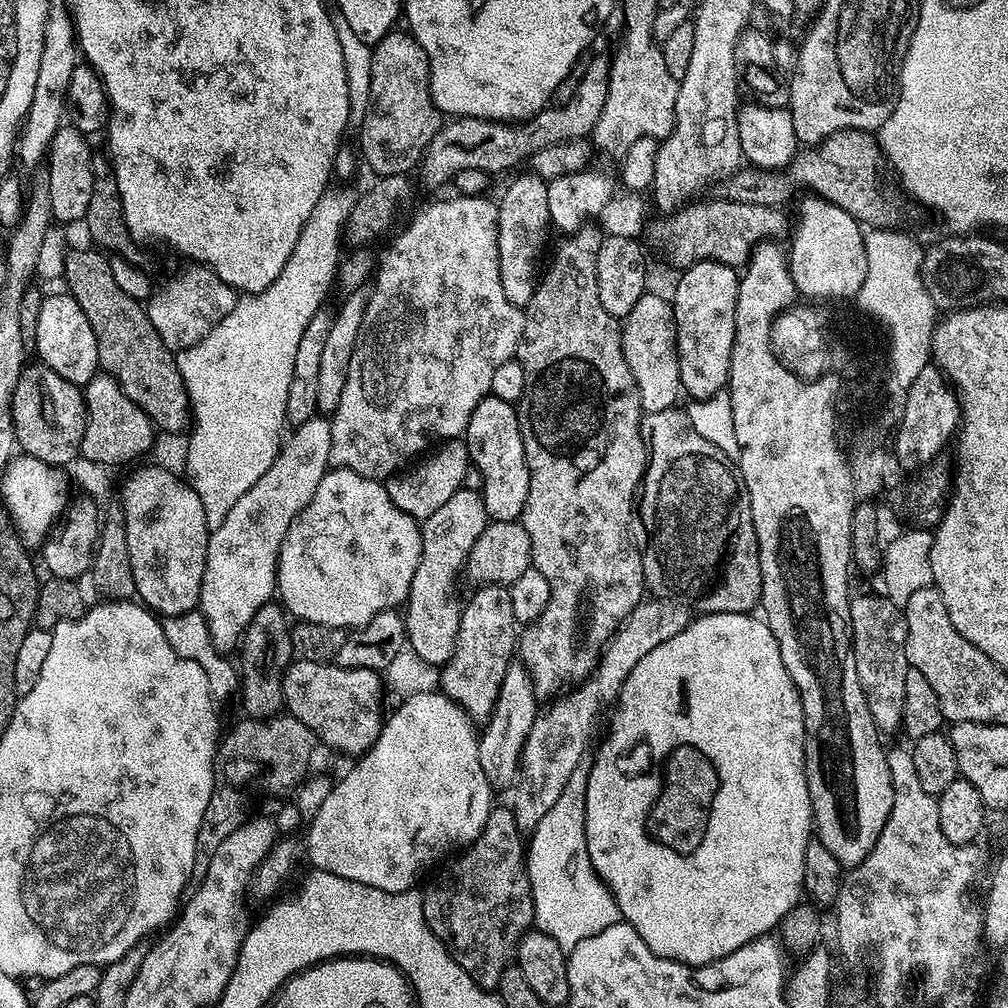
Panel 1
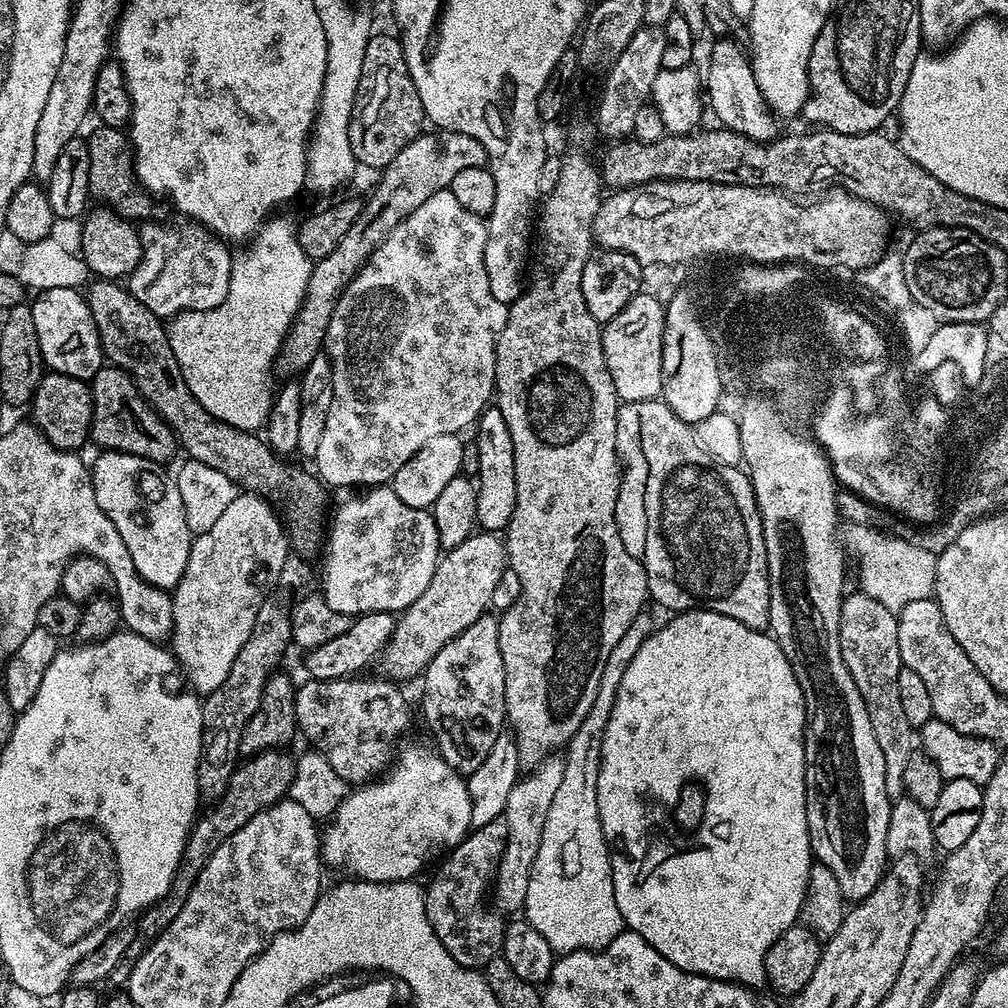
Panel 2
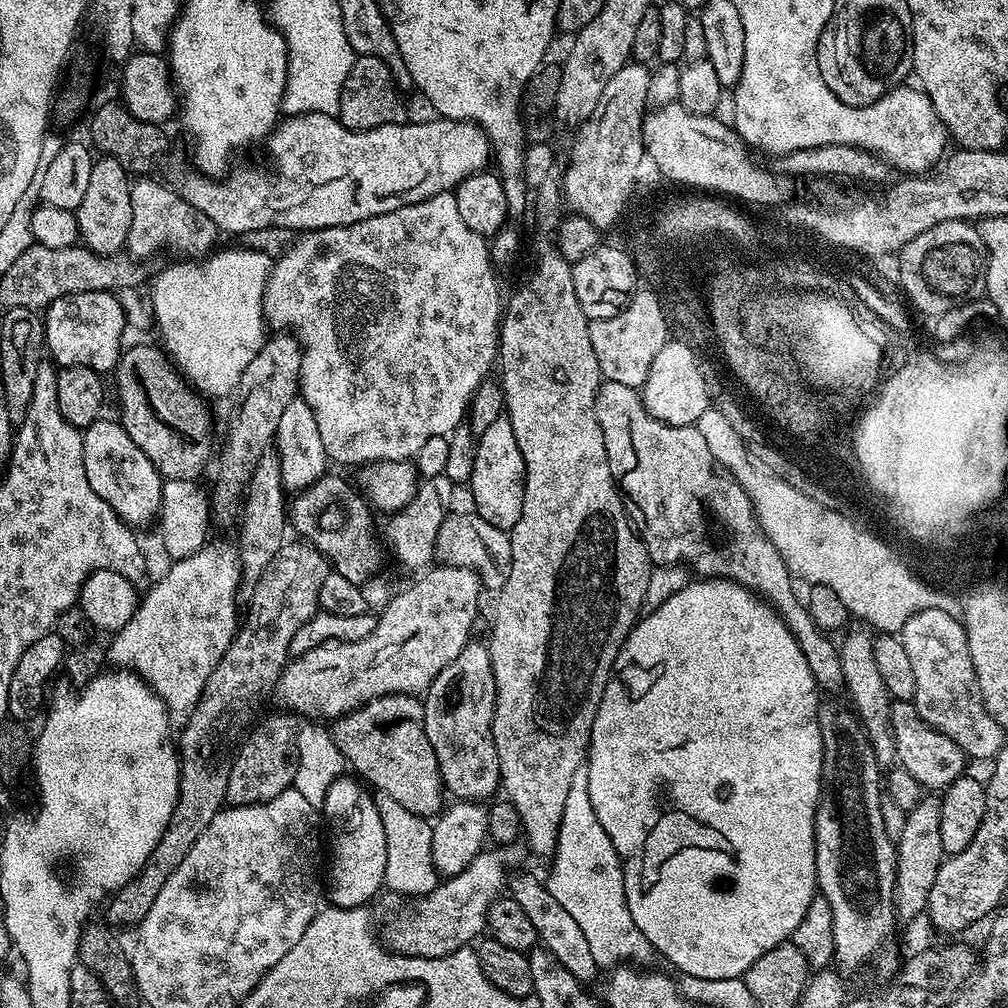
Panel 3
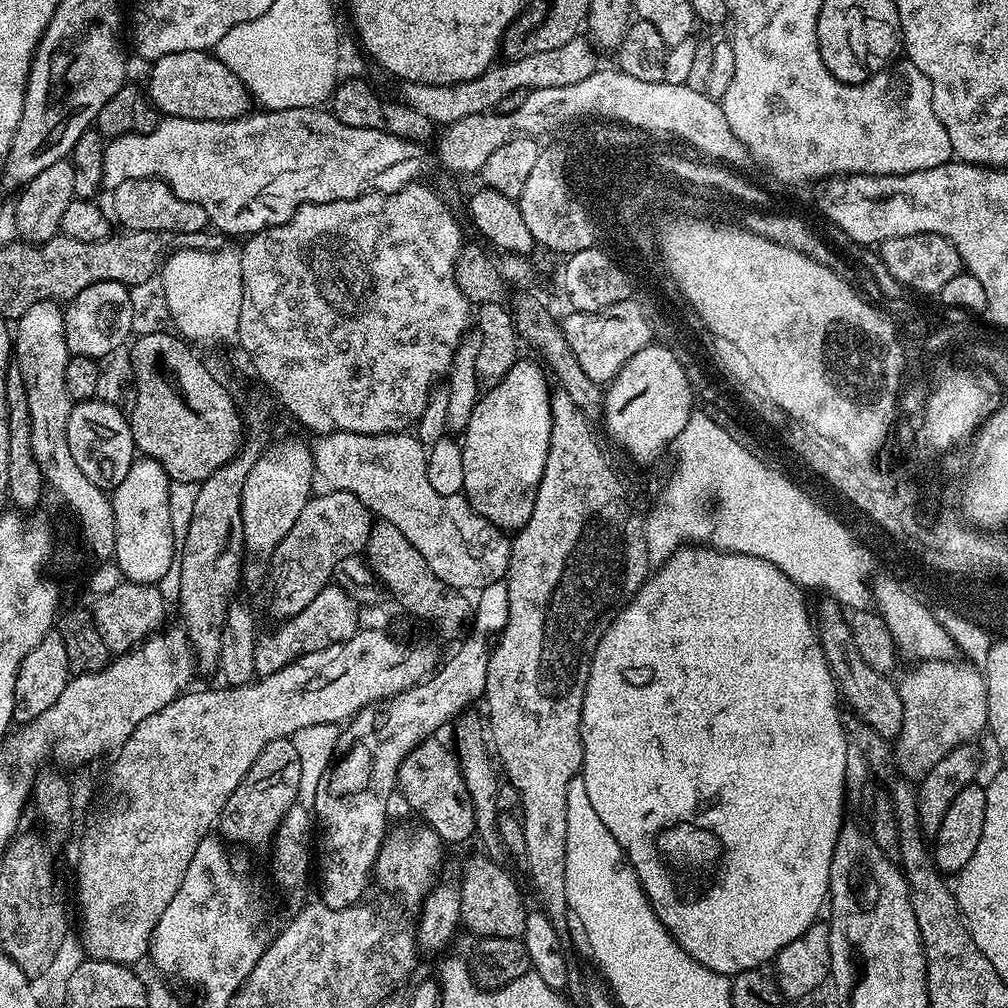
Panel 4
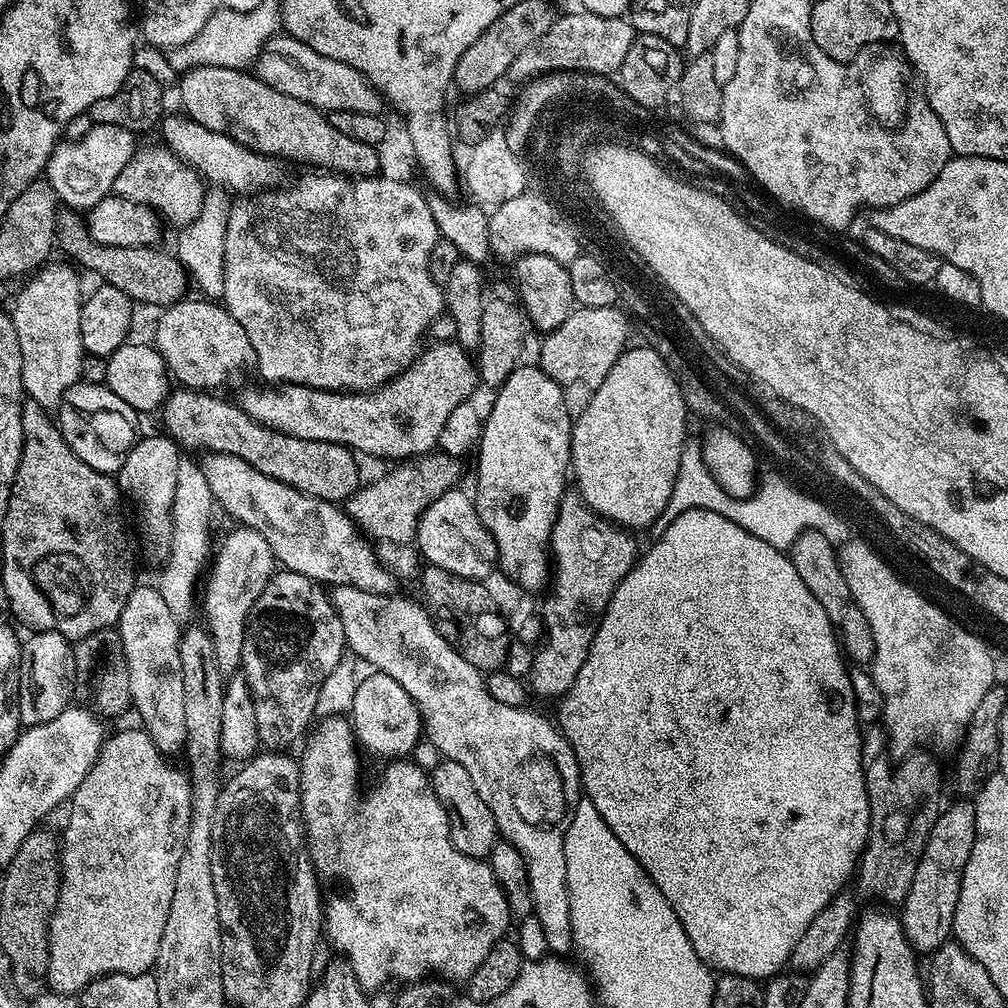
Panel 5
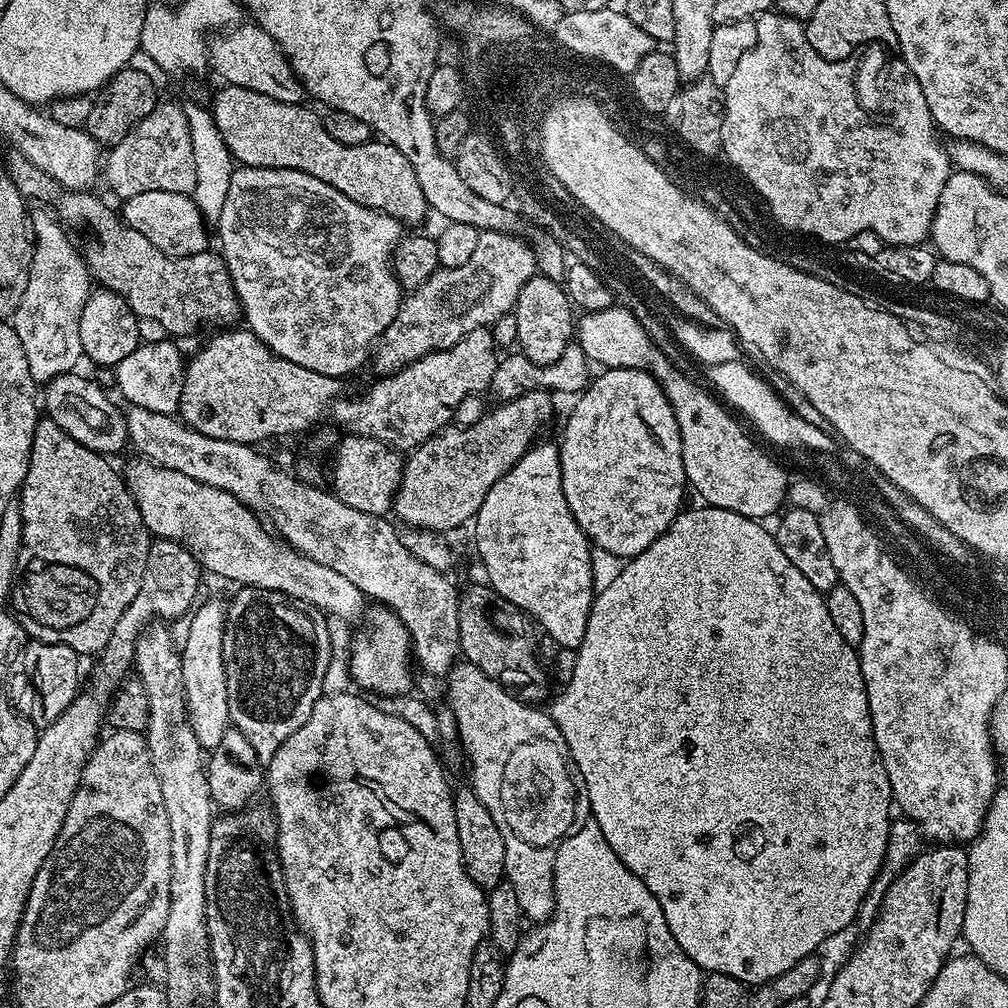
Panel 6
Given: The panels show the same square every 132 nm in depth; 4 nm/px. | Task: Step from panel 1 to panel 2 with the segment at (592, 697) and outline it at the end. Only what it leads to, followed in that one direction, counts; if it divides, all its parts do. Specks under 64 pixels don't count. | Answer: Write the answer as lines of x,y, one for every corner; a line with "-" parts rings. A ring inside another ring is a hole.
560,754
546,756
533,768
536,768
533,772
525,771
517,779
516,785
510,790
510,798
506,798
504,807
503,817
508,824
508,841
500,859
500,866
496,869
494,881
497,904
495,907
504,914
519,913
523,909
526,886
530,886
534,858
538,858
538,846
542,842
542,826
546,826
546,814
550,810
550,802
554,802
554,790
558,790
562,782
564,756

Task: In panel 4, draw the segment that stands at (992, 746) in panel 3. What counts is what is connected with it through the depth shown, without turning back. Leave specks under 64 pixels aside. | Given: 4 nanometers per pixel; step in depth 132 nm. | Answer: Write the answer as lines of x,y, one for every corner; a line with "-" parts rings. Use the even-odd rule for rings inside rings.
959,659
951,660
922,660
919,661
904,676
904,681
899,681
900,697
902,698
902,730
894,738
894,763
898,769
899,775
907,776
912,782
919,782
924,779
926,773
935,765
943,756
949,756
960,744
966,744
975,741
976,735
982,733
988,727
988,688
984,684
984,673
977,665
961,662

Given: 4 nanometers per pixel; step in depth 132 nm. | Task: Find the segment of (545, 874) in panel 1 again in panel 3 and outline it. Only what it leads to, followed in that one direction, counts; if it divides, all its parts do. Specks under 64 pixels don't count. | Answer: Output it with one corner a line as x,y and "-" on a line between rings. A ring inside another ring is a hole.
587,767
579,768
574,774
574,778
570,782
570,790
566,794
566,806
562,810
562,822
558,830
558,842
556,843
556,855
551,857
552,873
546,876
546,883
550,894
554,894
554,898
558,898
558,902
562,902
562,906
566,910
570,910
570,918
574,918
574,922
578,922
578,926
582,926
582,934
586,934
586,942
590,942
590,954
594,954
594,962
597,969
611,970
617,966
623,965
625,962
632,962
635,956
640,956
643,952
649,951
648,941
644,939
644,935
638,930
638,926
634,926
634,918
630,918
630,910
626,906
626,890
624,889
624,868
620,865
618,854
614,850
614,842
610,842
610,834
606,834
606,830
602,830
602,822
598,822
598,814
594,812
594,805
590,796
590,778
588,777

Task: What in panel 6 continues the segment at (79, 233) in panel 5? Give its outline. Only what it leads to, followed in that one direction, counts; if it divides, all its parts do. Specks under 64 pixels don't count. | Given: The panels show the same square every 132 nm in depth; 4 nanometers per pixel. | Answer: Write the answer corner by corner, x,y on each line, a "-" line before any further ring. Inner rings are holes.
8,148
6,154
8,155
8,165
6,165
8,177
12,179
14,186
18,186
18,190
24,193
25,197
37,196
38,199
52,204
48,205
51,211
73,233
89,231
88,241
82,244
82,255
88,264
89,276
101,289
120,293
136,317
154,318
154,322
162,322
165,333
172,338
188,336
191,332
206,327
207,324
232,326
235,325
232,324
235,320
241,319
240,299
234,290
234,282
224,264
223,256
212,250
190,257
167,256
162,250
158,250
158,247
154,246
145,235
138,234
137,230
123,223
117,209
106,207
99,195
91,196
93,193
88,190
62,190
56,180
50,178
50,174
38,170
38,166
34,166
34,162
30,162
30,158
26,158
26,154
13,148

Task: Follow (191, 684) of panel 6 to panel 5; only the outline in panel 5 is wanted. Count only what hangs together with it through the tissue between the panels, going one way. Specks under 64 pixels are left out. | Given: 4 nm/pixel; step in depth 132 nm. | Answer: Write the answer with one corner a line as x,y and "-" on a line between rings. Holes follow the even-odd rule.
236,526
221,542
220,549
214,552
213,564
210,568
212,574
208,578
208,590
204,594
203,623
214,642
214,658
218,662
218,670
223,674
232,674
237,671
242,658
244,630
248,626
250,610
274,574
274,557
266,538
262,538
258,530

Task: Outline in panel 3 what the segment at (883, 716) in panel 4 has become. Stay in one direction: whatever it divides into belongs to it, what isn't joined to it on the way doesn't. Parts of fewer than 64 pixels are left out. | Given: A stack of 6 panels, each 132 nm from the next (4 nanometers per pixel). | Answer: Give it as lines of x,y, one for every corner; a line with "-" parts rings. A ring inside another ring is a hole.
897,700
891,705
892,711
892,743
895,763
901,768
910,770
914,778
918,778
921,788
925,790
943,790
949,788
952,783
965,775
966,755
946,734
942,734
932,724
926,723
916,713
915,703
907,700

